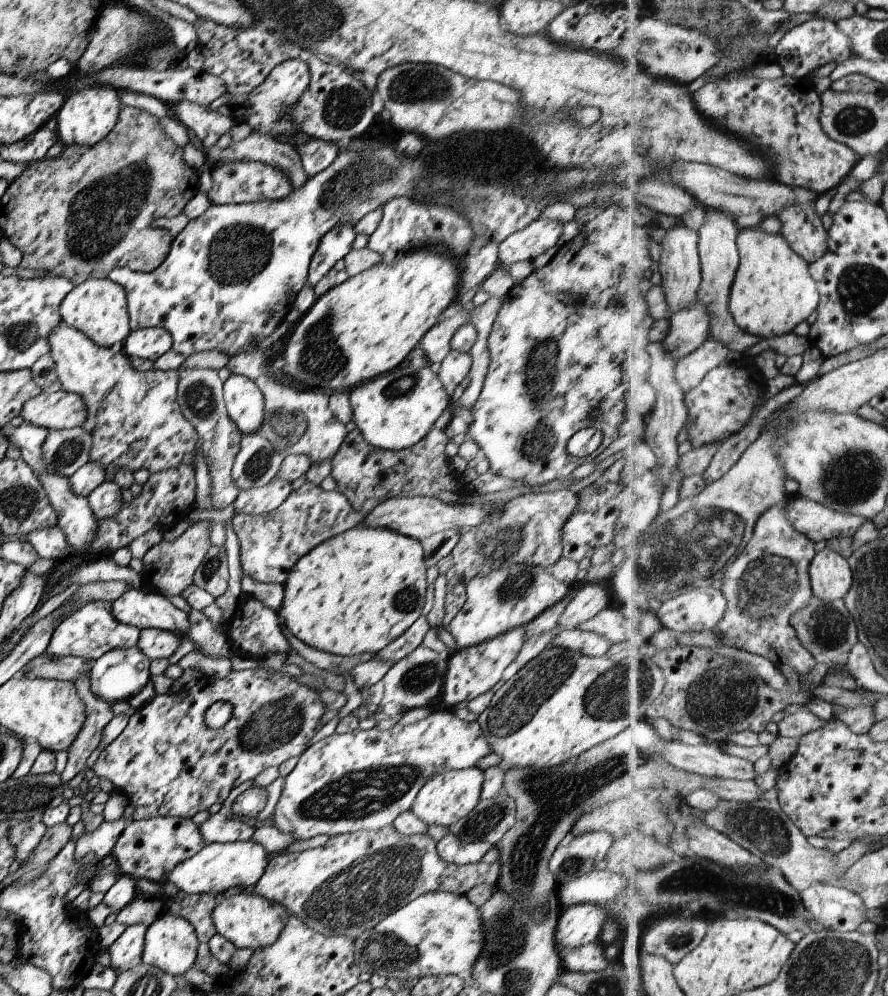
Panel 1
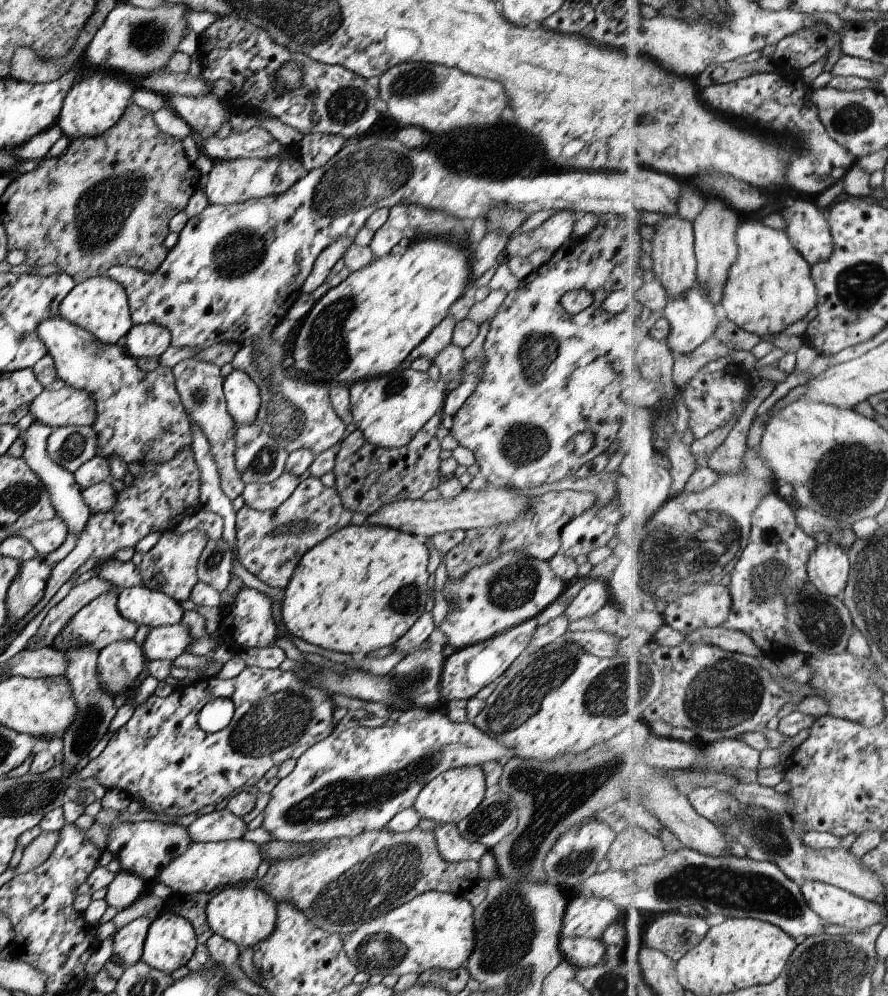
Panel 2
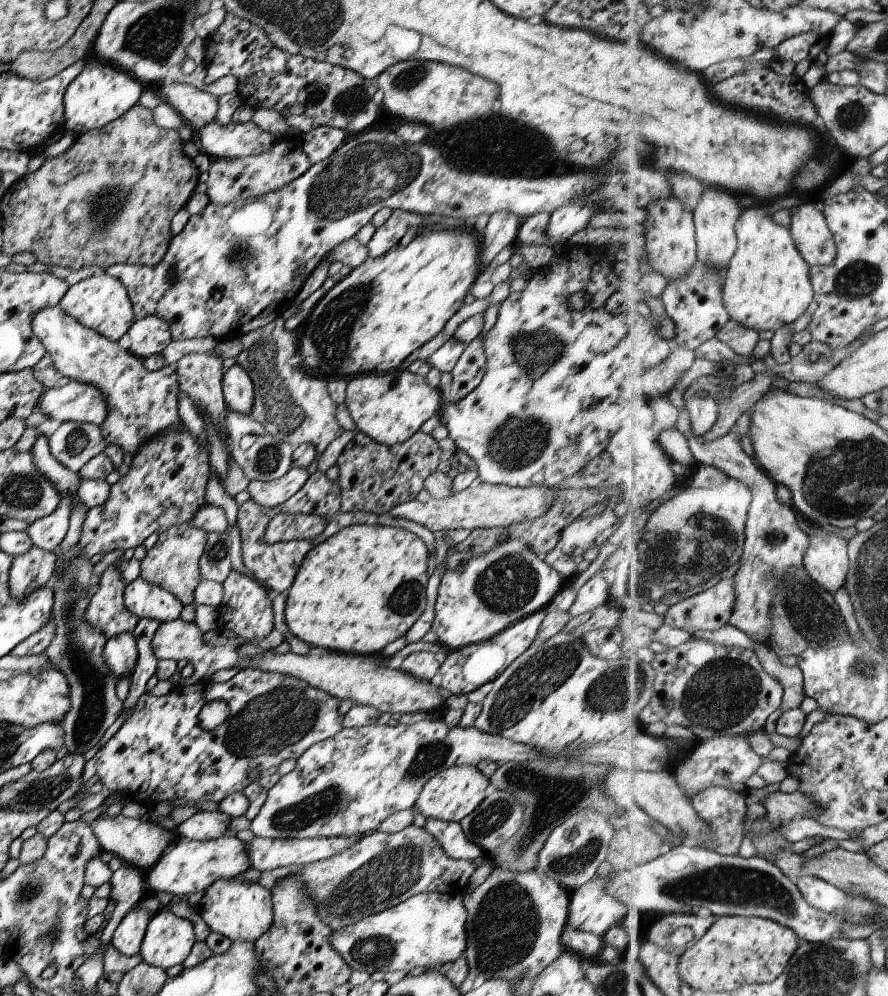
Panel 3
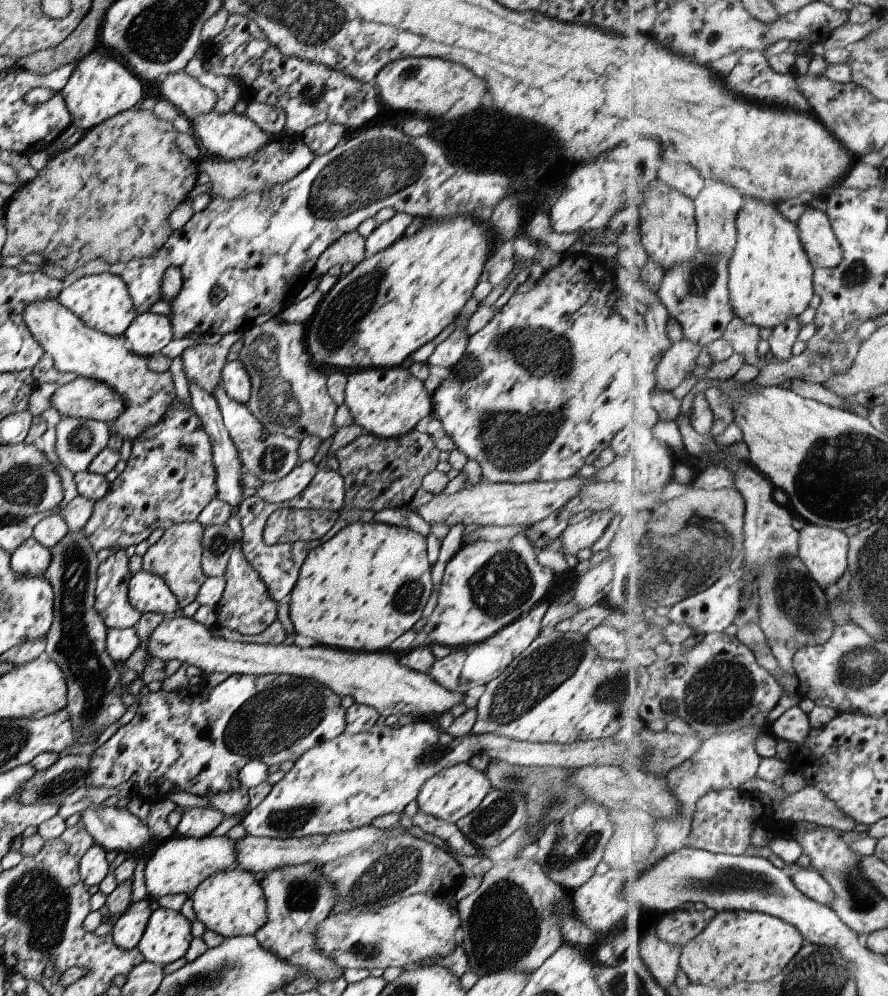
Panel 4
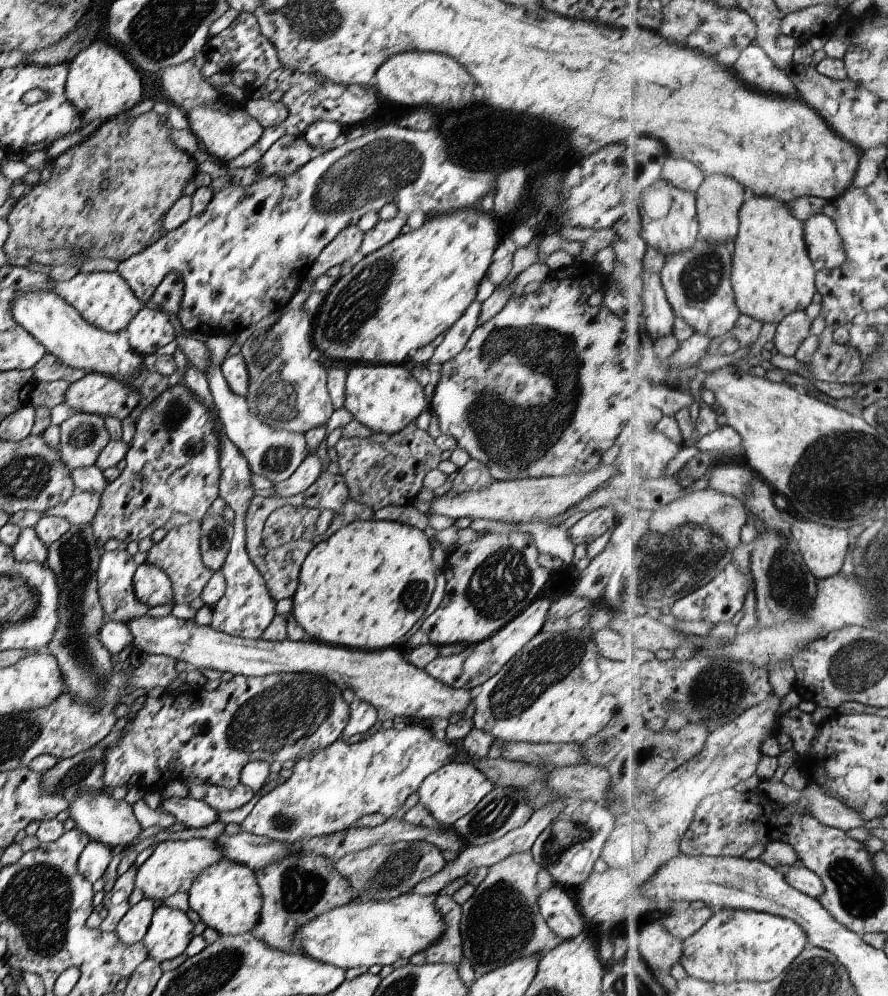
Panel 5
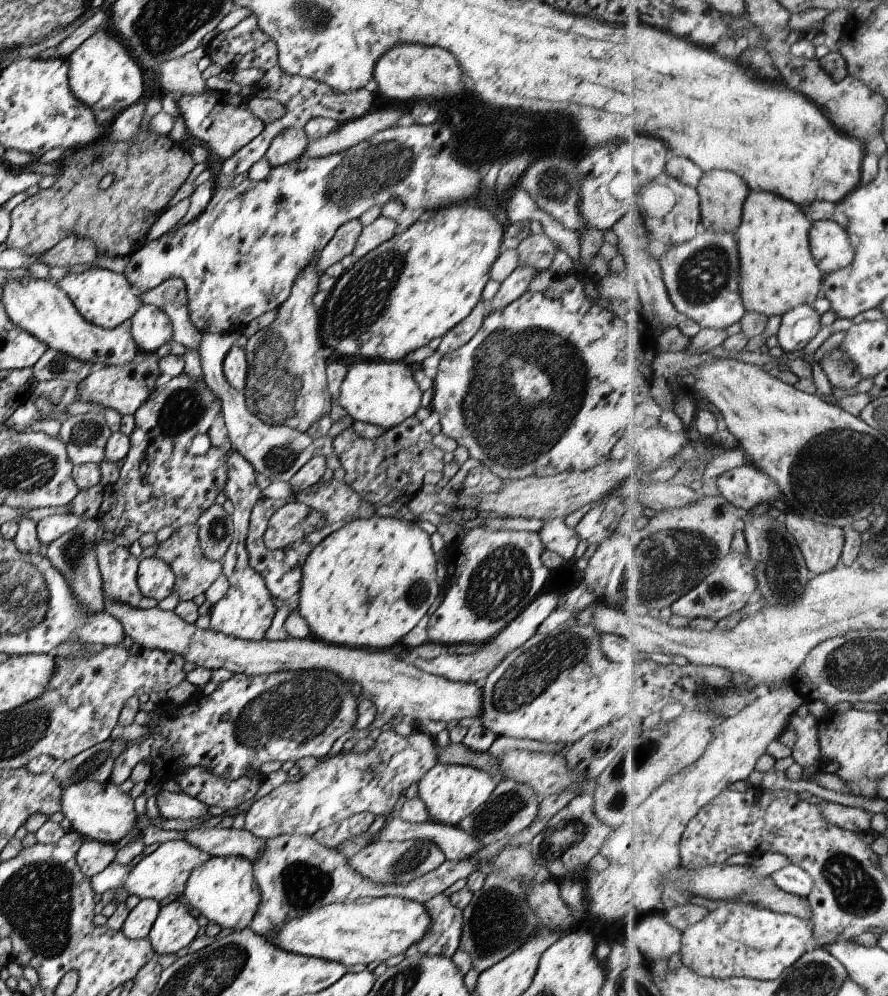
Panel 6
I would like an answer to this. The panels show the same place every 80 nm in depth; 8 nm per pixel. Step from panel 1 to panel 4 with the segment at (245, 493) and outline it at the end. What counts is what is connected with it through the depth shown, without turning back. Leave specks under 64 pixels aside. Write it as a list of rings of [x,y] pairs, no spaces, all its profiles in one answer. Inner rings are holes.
[[[311,461],[296,464],[283,478],[270,483],[263,482],[256,488],[257,495],[263,502],[280,503],[288,501],[303,492],[313,475],[317,472]]]

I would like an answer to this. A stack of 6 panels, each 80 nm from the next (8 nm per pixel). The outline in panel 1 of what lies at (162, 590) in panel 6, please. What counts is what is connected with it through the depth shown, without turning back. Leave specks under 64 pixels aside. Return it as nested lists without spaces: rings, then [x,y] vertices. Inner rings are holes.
[[[129,589],[111,603],[111,614],[117,622],[139,630],[161,629],[187,639],[188,614],[175,608],[157,592]]]

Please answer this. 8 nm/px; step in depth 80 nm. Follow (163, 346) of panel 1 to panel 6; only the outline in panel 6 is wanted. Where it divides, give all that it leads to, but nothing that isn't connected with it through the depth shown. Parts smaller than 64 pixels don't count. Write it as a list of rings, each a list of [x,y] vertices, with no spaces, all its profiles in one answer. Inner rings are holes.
[[[142,304],[129,319],[129,328],[139,352],[153,353],[172,339],[170,318],[153,305]]]

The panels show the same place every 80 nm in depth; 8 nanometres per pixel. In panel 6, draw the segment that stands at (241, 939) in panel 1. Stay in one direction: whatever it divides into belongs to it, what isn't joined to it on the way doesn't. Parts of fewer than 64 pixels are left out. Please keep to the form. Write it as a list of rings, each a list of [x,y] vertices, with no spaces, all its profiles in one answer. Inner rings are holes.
[[[209,857],[190,872],[181,894],[194,914],[201,914],[209,923],[219,925],[221,930],[233,932],[239,932],[248,926],[260,901],[251,863],[239,857]]]

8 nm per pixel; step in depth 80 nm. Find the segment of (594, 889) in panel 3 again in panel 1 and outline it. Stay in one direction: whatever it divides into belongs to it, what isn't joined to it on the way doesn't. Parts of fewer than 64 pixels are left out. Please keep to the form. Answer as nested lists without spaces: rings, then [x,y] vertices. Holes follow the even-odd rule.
[[[576,904],[560,910],[556,918],[554,944],[557,952],[597,943],[603,921],[608,918],[599,904]]]

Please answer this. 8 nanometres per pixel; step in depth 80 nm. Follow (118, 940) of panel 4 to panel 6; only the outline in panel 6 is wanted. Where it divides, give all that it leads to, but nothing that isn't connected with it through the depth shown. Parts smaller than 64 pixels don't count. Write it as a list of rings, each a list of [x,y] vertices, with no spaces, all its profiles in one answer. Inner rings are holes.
[[[140,899],[136,906],[128,911],[119,931],[129,940],[145,939],[160,908],[156,900]]]

